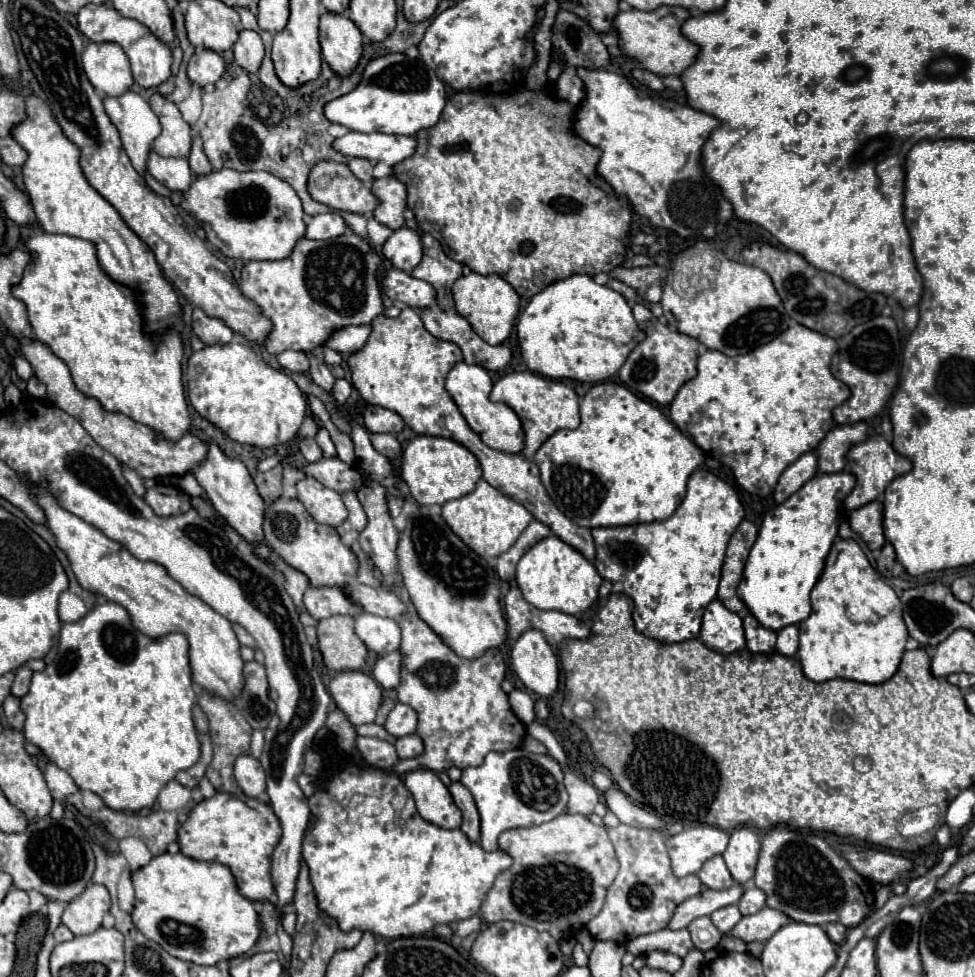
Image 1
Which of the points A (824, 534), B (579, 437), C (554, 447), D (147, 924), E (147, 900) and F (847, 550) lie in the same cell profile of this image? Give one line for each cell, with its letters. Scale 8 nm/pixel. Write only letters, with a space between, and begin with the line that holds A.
A
B C
D E
F

